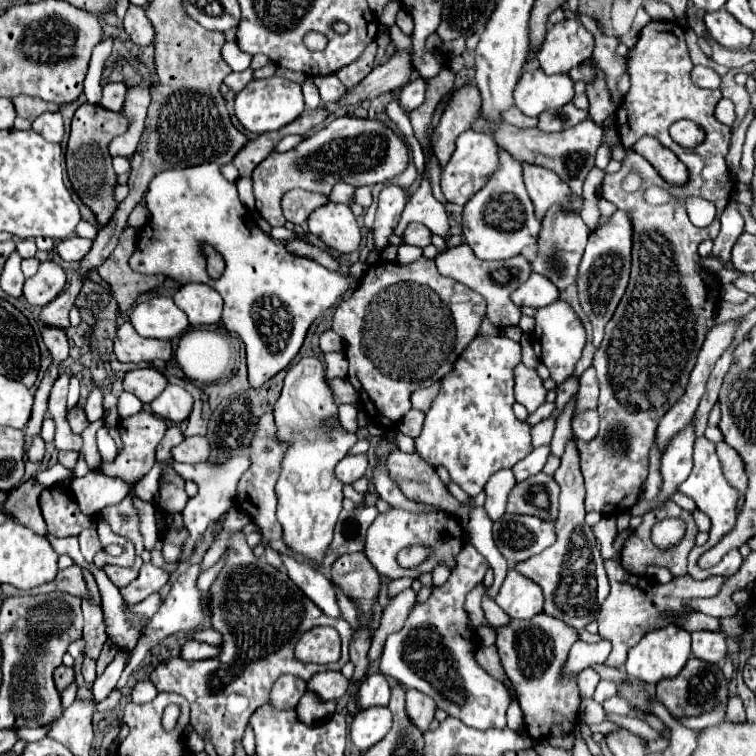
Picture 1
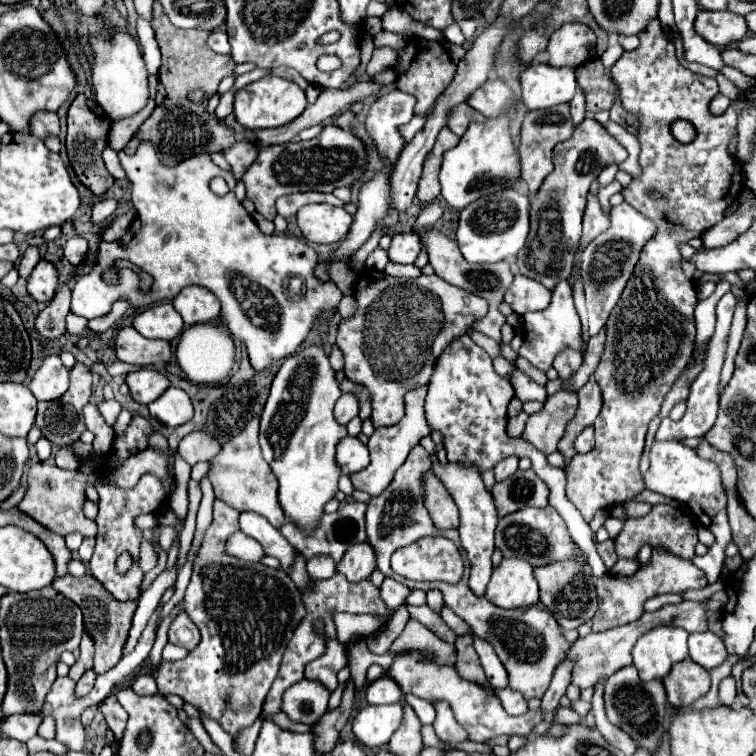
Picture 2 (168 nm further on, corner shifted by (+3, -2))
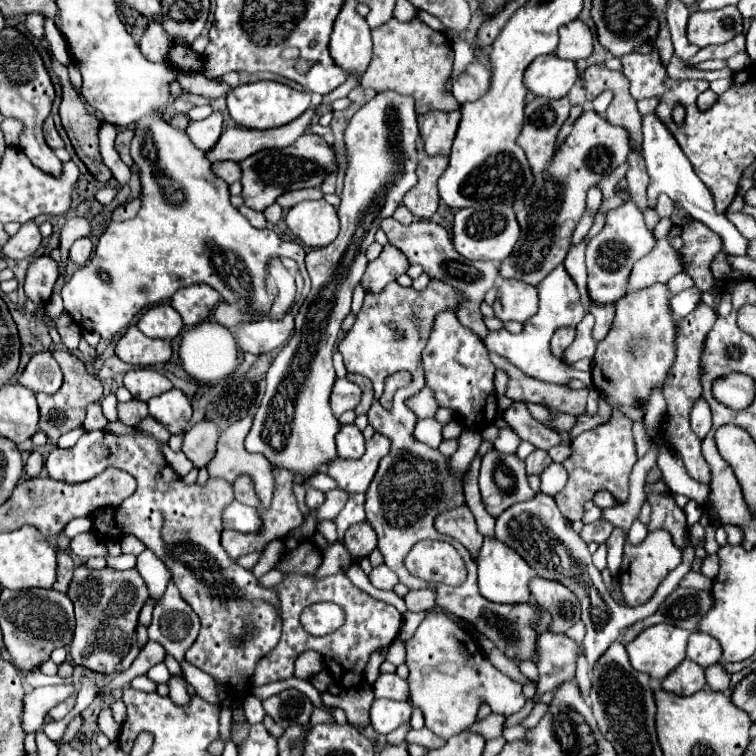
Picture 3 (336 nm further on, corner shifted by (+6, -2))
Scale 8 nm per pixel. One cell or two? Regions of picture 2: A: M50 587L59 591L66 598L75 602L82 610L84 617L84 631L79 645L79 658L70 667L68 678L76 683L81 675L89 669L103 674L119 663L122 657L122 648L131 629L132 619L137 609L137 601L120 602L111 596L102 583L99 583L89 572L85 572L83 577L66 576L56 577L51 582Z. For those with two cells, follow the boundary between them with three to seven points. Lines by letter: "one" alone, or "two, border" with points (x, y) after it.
A: two, border (84, 631), (91, 636), (94, 643), (92, 669)

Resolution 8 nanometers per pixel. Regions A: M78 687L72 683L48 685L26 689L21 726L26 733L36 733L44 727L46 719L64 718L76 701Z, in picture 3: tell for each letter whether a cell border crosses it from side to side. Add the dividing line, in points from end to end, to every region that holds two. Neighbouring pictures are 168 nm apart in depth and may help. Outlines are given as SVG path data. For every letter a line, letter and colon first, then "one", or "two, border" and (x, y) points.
A: two, border (75, 694), (70, 695), (53, 707), (48, 712), (48, 717)

